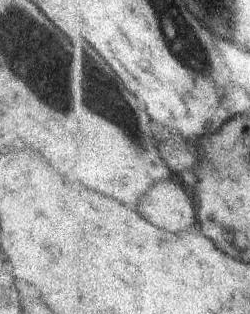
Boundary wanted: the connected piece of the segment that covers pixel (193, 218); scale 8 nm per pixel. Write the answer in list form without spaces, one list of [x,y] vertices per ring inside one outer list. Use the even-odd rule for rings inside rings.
[[[160,181],[150,191],[150,197],[142,201],[140,213],[148,221],[154,221],[154,225],[174,227],[176,231],[190,229],[198,223],[194,201],[176,181]]]

